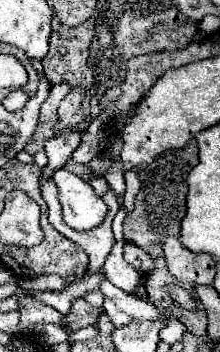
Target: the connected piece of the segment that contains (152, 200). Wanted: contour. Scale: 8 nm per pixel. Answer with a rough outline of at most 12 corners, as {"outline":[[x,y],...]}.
{"outline":[[197,144],[159,154],[141,174],[123,234],[155,270],[145,288],[171,308],[163,242],[179,236]]}

